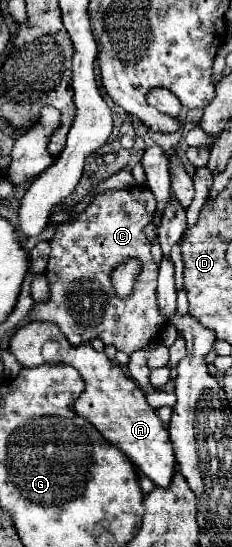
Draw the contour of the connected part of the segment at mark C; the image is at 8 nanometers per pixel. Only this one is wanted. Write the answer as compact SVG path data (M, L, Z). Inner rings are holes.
M146 186L144 188L128 188L128 190L104 190L94 196L90 206L84 212L80 212L76 220L56 226L56 232L50 240L50 258L48 258L48 268L46 268L46 278L48 278L52 294L50 294L48 302L34 304L30 318L56 322L58 328L68 338L68 342L72 342L72 344L82 344L82 342L100 338L100 340L104 340L106 346L114 344L118 350L132 354L132 352L144 348L146 344L154 342L166 324L166 318L160 312L158 300L156 300L158 264L154 262L154 258L150 254L150 242L144 232L144 228L152 220L154 212L156 212L156 198ZM130 258L138 260L142 270L136 276L132 294L128 298L118 298L114 292L114 286L110 282L110 272Z

